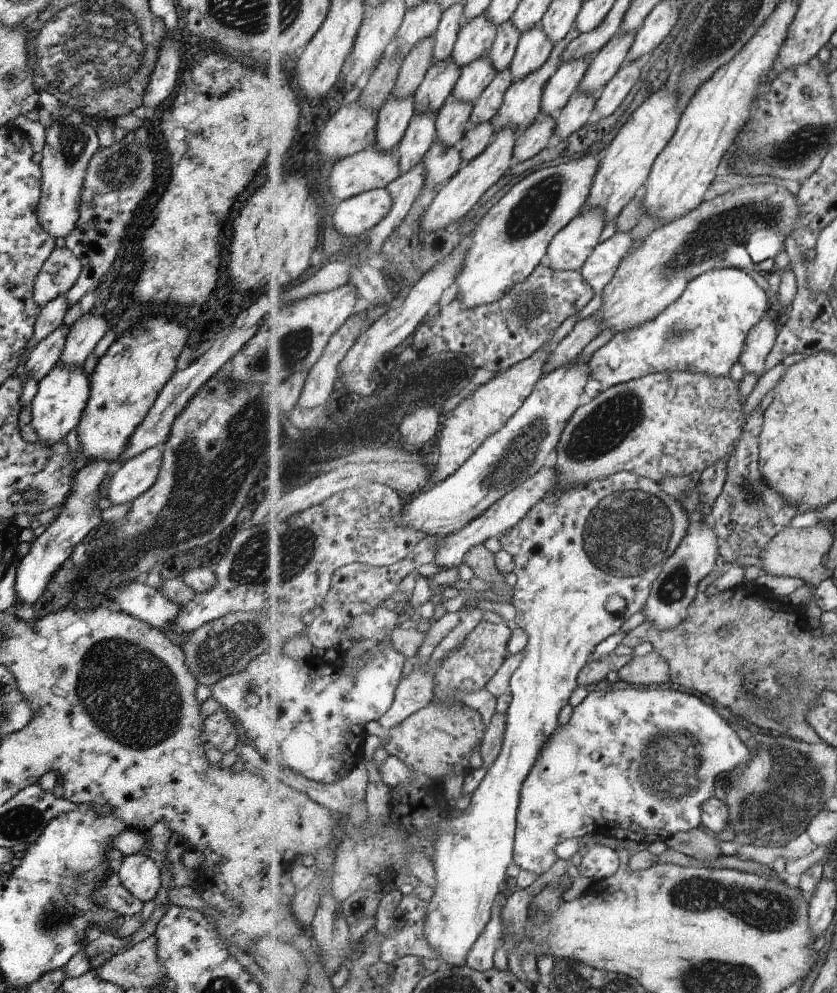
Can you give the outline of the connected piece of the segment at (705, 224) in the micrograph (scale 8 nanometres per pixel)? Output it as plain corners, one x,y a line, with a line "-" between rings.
788,183
743,185
710,201
705,200
701,206
688,212
685,216
659,226
643,240
642,245
634,253
627,255
622,260
613,280
605,287
602,296
603,305
599,310
604,328
611,326
612,330
618,333
653,320
659,316
660,312
683,296
692,280
715,268
737,267
747,272
756,270
766,276
770,274
771,270
775,268
774,258
756,263
747,250
750,235
756,230
765,228
767,216
769,216
769,226
777,224
777,228
783,228
783,234
791,235
796,230
796,224
802,216
802,206
797,191
794,191

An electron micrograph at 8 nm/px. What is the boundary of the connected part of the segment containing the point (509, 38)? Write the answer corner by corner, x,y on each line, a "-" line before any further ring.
508,20
497,27
498,35
489,56
494,62
496,70
500,71
512,63
522,32
513,24
512,20

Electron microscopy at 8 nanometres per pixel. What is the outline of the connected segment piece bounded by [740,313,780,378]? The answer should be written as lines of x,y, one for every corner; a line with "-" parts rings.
769,313
749,331
745,343
744,354
740,362
745,368
745,374
751,373
759,378
766,370
766,360
775,346
780,331
777,330
777,322

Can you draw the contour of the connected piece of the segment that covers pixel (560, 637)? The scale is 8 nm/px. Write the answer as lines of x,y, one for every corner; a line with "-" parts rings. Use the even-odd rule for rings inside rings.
621,471
614,473
613,476
606,477
605,480
591,481
583,483
574,489
561,489
556,490
552,494
546,496
525,518
517,524
513,530
505,534
501,538
502,548
505,549
514,558
515,574
517,582
513,587
513,600
512,604
516,608
515,623
519,628
522,628
529,635
529,642
524,650
524,659
521,666
513,673
510,680
510,692
512,694
512,703
507,712
507,724
504,736
504,743
501,754
496,758
491,768
487,770
481,783
473,792
471,802
467,809
460,814
456,819
448,820
447,818
441,819
442,823
438,825
437,829
432,831
433,839
437,839
434,847
436,854
433,856
433,864
437,874
437,886
434,890
433,900
430,902
428,908
428,915
424,924
424,934
438,958
442,959
447,964
462,965
466,962
468,952
473,948
477,942
479,935
487,926
487,923
492,919
497,911
496,902
499,888
503,882
509,882
507,877
507,868
514,862
514,851
516,850
516,830
518,827
518,811
520,810
520,794
524,787
524,782
527,780
531,771
536,766
537,759
539,758
541,749
544,744
548,742
551,735
557,730
560,725
560,712
569,704
573,690
578,686
578,678
581,670
589,662
589,656
593,654
593,650
607,640
609,636
617,634
621,630
621,626
625,624
625,620
631,618
637,612
644,612
645,605
648,603
648,598
652,592
652,584
656,582
657,577
661,574
663,565
673,556
676,552
681,541
688,535
690,527
690,516
685,507
673,496
667,494
666,490
660,483
647,477
640,477
639,475
-
613,596
623,596
629,604
627,604
627,614
625,616
617,616
611,614
609,610
605,610
605,606
609,602
609,598

